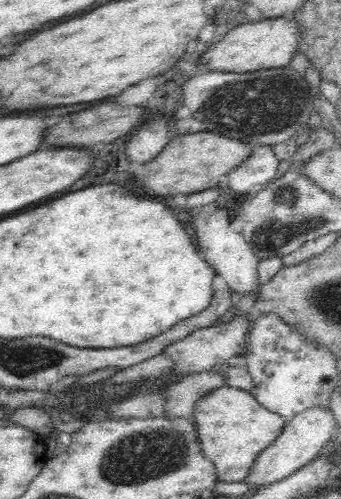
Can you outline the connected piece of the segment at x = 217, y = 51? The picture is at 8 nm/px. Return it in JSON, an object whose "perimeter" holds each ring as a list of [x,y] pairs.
{"perimeter":[[[265,18],[260,22],[244,21],[239,27],[231,29],[219,43],[213,43],[209,51],[205,51],[199,63],[207,65],[213,71],[252,72],[277,67],[285,67],[291,63],[293,53],[300,49],[299,24],[295,20],[285,18]]]}

